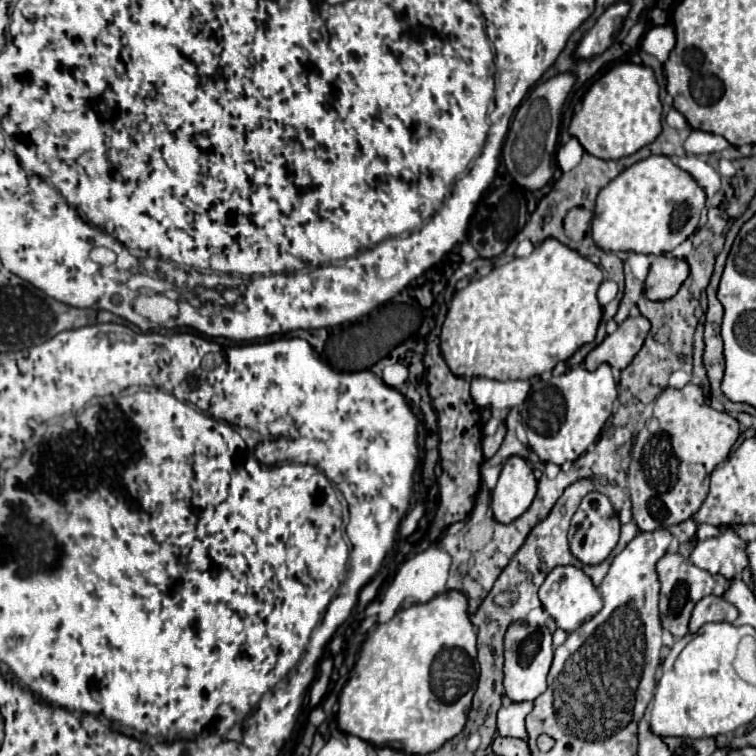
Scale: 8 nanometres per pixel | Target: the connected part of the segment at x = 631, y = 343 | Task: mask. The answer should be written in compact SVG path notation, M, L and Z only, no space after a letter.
M627 318L619 328L609 334L595 350L591 350L583 362L583 368L595 370L599 364L611 364L613 368L627 368L627 364L635 358L635 354L641 350L645 336L649 332L651 324L647 318Z

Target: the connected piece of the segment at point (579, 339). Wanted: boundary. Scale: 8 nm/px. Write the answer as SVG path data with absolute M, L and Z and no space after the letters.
M547 238L535 246L531 256L515 258L491 270L453 296L441 330L441 352L447 366L455 376L491 380L529 380L541 372L551 372L557 362L569 360L583 344L595 340L601 322L601 306L597 302L601 280L599 266L555 238Z

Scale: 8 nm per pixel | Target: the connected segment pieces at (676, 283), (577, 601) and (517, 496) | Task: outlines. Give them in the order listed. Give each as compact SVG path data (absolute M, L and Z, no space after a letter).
M667 254L653 258L649 276L645 280L645 296L649 300L669 300L687 280L687 274L689 266L685 260L671 258Z
M559 566L553 568L549 572L549 576L545 578L541 590L539 590L539 598L543 608L551 614L551 618L555 618L557 626L563 628L565 632L573 632L575 628L579 628L585 620L593 618L601 606L603 606L603 598L599 596L593 580L577 566Z
M511 456L511 460L503 464L501 476L491 496L495 520L501 524L511 524L531 506L535 492L537 480L533 476L531 464L519 456Z

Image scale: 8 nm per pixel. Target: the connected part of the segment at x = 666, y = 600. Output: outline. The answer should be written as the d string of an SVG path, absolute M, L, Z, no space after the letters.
M667 552L659 562L657 562L657 574L661 582L661 594L659 594L659 612L661 612L661 624L665 630L669 630L673 636L685 636L691 610L693 606L707 594L717 594L723 596L727 588L731 586L733 580L723 580L723 576L711 576L709 572L703 572L701 568L695 568L687 560L687 554L683 552Z

